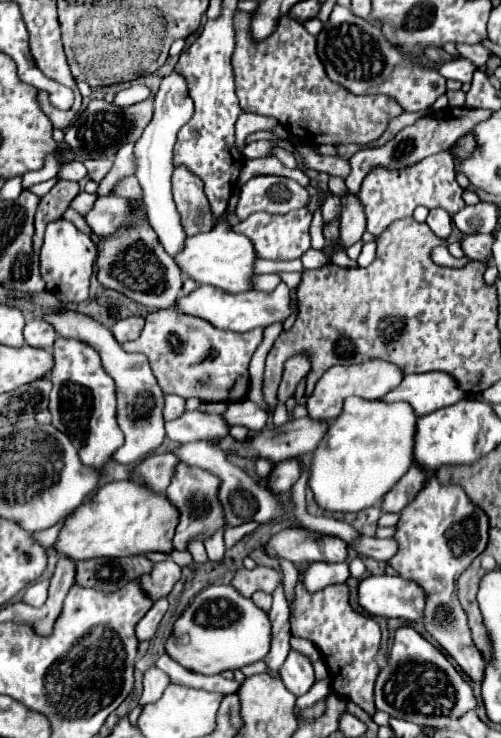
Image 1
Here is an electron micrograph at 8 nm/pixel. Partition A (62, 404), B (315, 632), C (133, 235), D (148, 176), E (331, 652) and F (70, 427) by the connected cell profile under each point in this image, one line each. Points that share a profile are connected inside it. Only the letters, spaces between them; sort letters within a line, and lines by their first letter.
A F
B E
C
D

